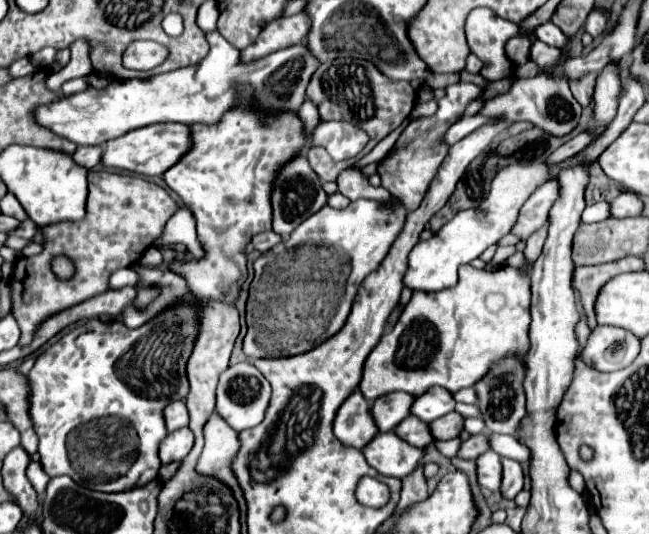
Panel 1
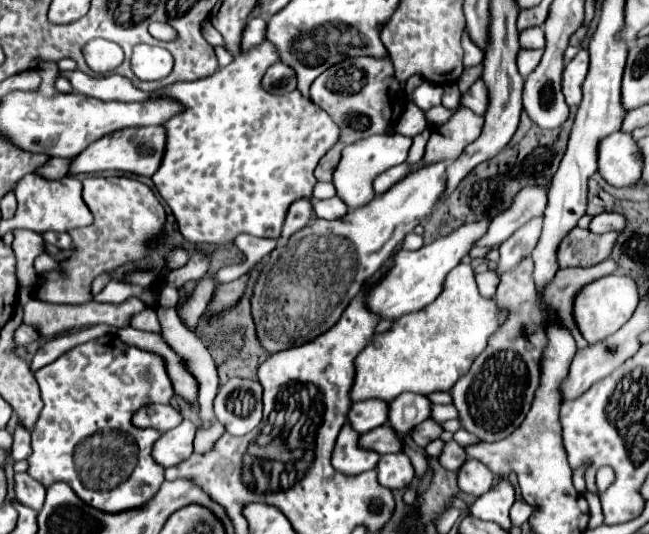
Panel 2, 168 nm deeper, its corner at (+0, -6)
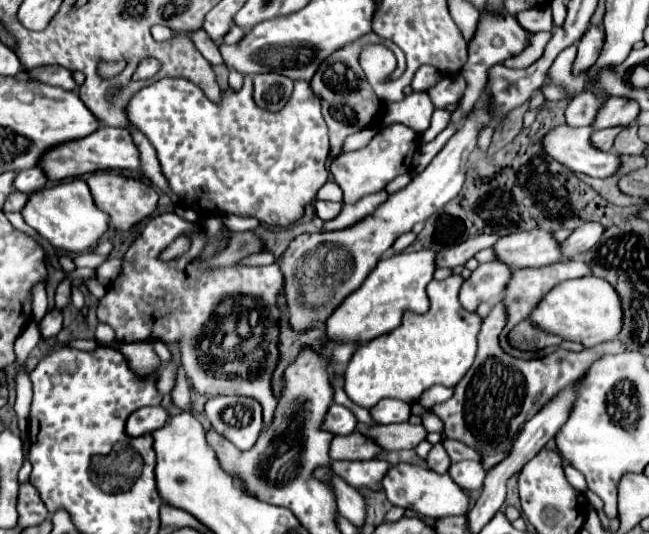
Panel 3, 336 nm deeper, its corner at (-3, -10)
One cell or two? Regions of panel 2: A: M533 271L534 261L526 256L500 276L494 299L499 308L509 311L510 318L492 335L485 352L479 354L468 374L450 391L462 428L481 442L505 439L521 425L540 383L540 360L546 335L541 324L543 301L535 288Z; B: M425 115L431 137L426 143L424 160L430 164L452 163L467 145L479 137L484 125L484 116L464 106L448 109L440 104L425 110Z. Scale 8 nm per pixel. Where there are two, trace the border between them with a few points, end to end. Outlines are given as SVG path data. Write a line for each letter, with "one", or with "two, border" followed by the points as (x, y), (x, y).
A: one
B: two, border (458, 108), (446, 122), (431, 130)

